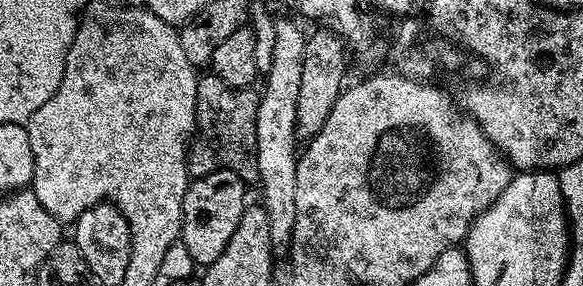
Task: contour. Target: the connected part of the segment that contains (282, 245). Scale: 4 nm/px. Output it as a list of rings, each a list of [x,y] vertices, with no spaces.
[[[276,19],[274,25],[274,57],[270,57],[270,69],[263,76],[264,92],[258,98],[258,188],[266,217],[270,217],[270,241],[276,253],[287,252],[294,233],[296,206],[294,200],[298,190],[296,184],[296,160],[298,140],[296,118],[298,117],[298,88],[302,82],[302,57],[304,56],[303,31],[297,20]]]

